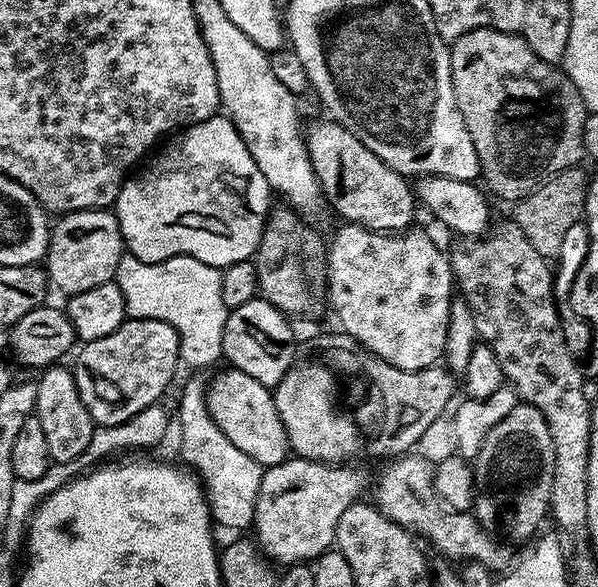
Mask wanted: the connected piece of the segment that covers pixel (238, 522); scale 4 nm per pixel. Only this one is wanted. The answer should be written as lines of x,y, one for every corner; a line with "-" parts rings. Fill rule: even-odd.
195,372
189,377
179,398
179,436
181,438
180,459
200,478
206,489
210,515
218,527
231,530
250,529
254,518
254,506
258,500
259,484
264,468
234,446
223,430
215,424
206,405
208,379

